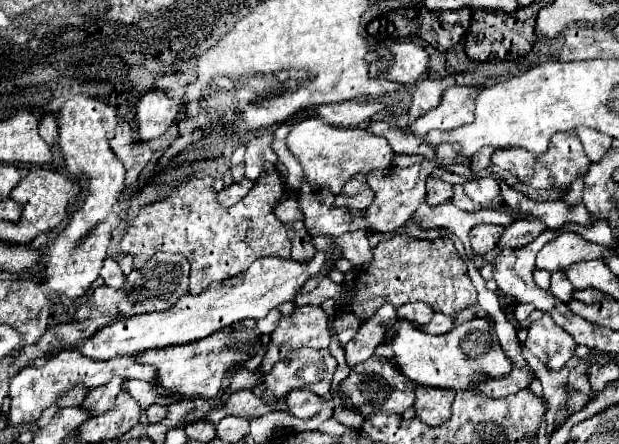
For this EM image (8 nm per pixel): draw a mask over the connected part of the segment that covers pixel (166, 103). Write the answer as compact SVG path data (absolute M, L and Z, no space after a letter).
M148 90L136 110L138 120L138 136L140 142L152 142L160 138L178 118L184 100L168 98L162 90Z

